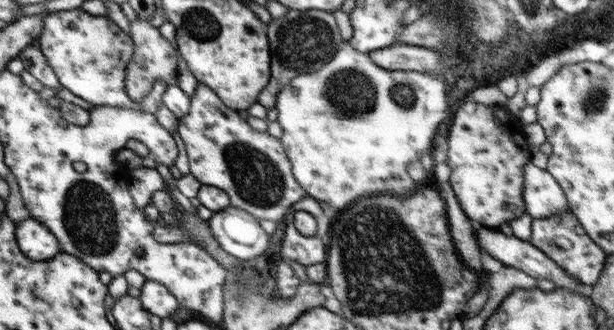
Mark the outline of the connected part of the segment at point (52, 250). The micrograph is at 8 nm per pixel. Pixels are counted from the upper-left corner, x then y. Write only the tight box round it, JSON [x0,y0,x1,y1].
[16,217,61,261]

